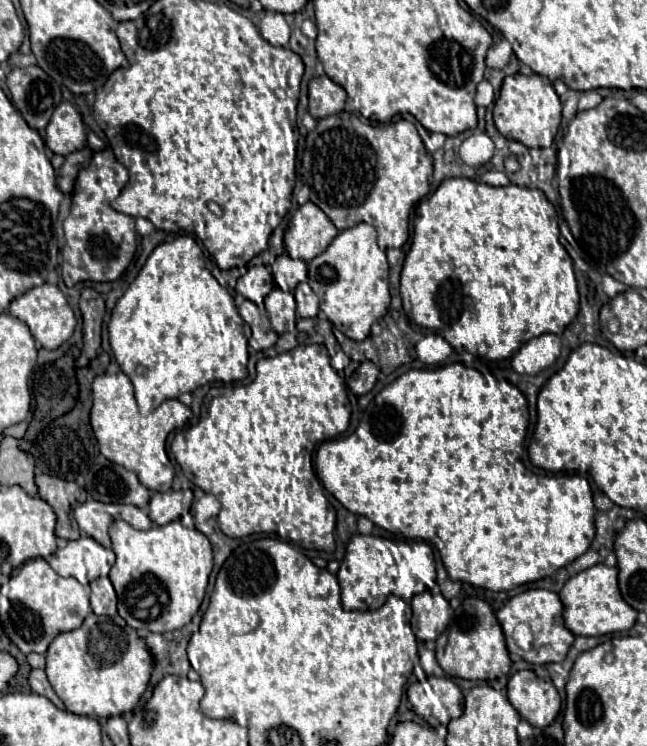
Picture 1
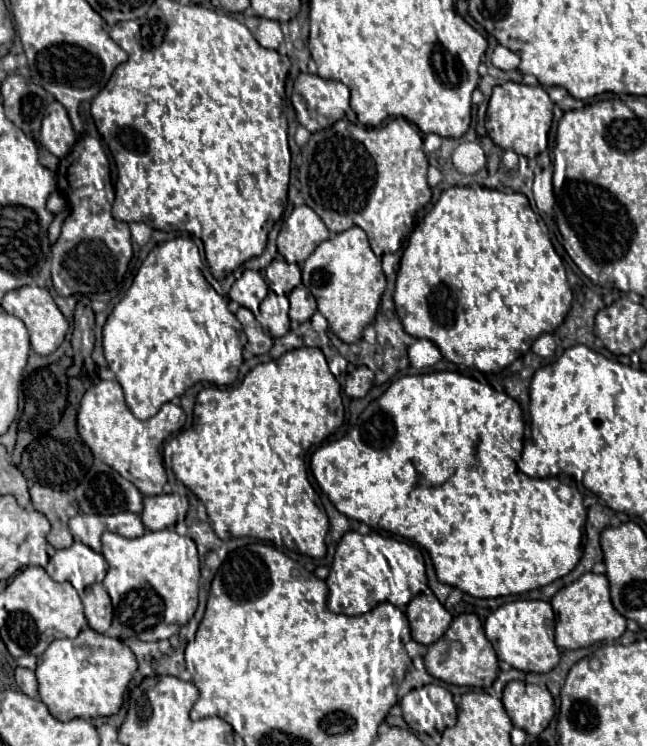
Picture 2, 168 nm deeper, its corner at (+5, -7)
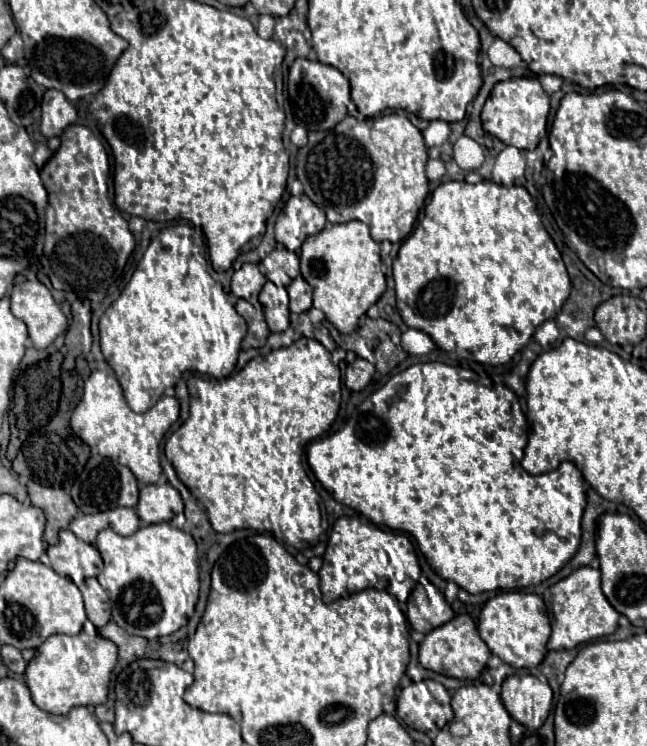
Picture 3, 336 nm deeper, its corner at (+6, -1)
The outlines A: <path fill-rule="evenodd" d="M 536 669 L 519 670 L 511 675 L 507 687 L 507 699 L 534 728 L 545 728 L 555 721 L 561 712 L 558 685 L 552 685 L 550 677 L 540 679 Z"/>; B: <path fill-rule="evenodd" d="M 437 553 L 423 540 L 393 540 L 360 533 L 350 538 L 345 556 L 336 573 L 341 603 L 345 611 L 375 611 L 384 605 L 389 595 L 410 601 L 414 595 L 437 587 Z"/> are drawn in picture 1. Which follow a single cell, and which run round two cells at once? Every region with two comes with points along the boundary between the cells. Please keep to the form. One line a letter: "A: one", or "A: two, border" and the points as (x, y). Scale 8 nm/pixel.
A: one
B: one

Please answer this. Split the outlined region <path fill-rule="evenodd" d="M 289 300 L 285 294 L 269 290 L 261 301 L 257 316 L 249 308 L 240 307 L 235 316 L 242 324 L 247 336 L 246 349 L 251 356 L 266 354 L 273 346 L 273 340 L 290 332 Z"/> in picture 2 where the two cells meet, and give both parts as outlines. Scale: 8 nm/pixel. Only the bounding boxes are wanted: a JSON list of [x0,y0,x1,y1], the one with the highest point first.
[[258,290,290,339],[235,307,273,356]]

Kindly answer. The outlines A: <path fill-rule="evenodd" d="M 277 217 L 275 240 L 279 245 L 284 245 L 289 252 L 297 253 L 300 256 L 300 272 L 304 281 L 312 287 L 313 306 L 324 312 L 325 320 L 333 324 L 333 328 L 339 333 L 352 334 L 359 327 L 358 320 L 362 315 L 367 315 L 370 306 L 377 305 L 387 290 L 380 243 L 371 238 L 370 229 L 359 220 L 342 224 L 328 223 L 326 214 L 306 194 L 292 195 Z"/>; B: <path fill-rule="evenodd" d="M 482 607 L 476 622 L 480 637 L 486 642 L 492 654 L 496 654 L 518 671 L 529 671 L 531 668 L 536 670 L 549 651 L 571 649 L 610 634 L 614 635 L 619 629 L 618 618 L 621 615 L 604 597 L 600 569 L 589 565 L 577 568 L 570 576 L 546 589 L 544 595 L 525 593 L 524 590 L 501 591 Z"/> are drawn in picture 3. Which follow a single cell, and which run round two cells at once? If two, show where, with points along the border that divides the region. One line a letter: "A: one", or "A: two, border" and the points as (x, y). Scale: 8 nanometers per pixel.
A: two, border (328, 224), (309, 236), (300, 246), (298, 253)
B: two, border (543, 595), (543, 602), (550, 617), (550, 634), (546, 643), (549, 650)

